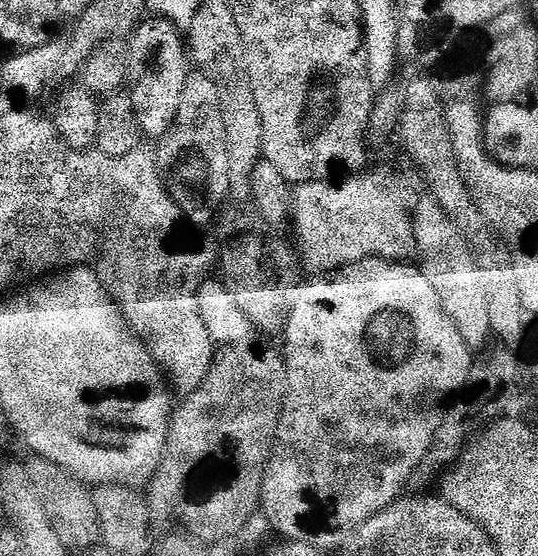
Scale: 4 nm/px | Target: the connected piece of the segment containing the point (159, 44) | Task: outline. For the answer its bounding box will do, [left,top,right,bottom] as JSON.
[127,18,189,141]

